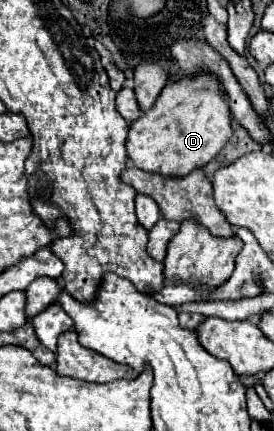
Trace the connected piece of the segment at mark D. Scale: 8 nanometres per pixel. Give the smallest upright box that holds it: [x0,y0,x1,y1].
[125,64,233,176]

